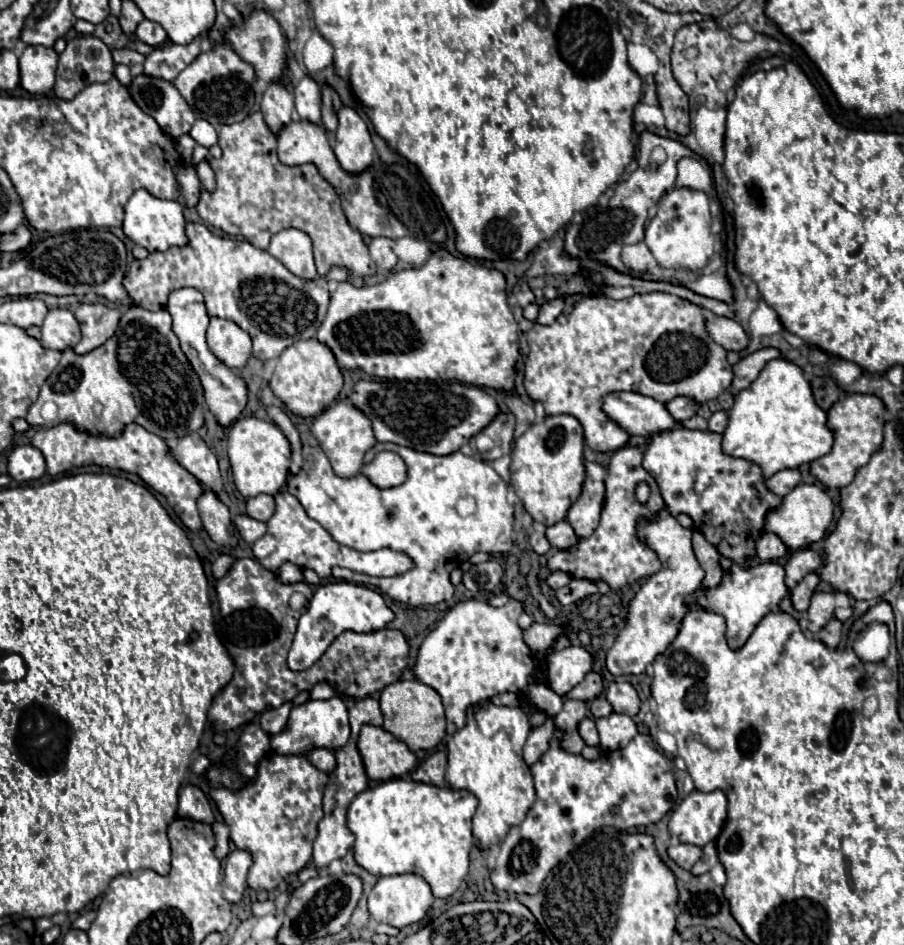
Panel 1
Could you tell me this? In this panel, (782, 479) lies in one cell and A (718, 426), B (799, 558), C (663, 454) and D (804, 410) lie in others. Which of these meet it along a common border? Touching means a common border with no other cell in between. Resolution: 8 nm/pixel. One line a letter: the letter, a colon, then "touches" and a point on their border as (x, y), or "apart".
A: apart
B: apart
C: touches (771, 490)
D: touches (781, 470)

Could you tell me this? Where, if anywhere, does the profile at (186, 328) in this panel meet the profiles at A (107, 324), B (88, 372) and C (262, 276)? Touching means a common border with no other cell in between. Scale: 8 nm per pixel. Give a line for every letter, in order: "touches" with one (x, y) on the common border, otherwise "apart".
A: apart
B: touches (186, 357)
C: touches (197, 290)

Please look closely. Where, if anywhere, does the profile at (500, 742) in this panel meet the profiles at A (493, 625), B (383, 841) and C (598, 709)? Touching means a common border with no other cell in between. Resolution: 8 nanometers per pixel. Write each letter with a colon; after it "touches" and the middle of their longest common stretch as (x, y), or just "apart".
A: touches (465, 716)
B: touches (475, 809)
C: apart

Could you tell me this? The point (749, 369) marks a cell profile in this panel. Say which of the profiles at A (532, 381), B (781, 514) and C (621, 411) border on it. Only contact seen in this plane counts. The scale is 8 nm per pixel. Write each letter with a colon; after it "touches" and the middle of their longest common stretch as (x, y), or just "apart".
A: touches (733, 378)
B: apart
C: apart

